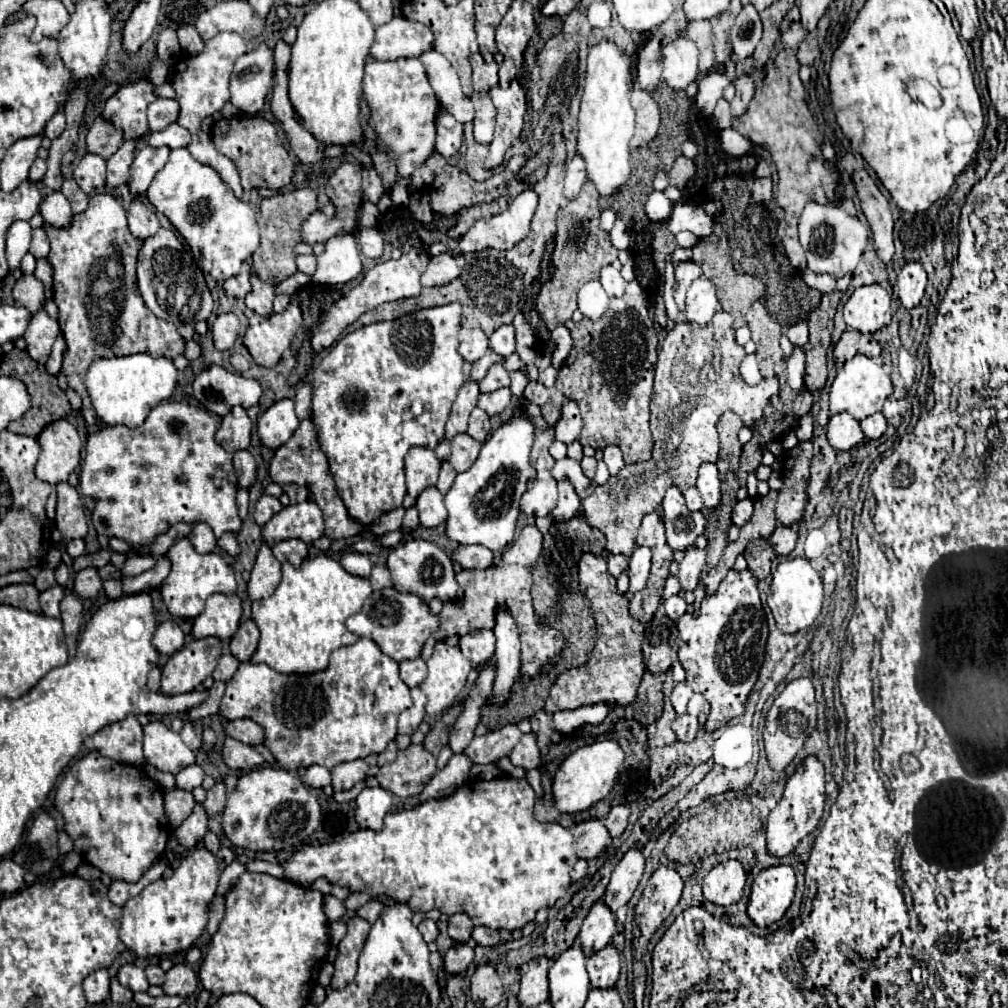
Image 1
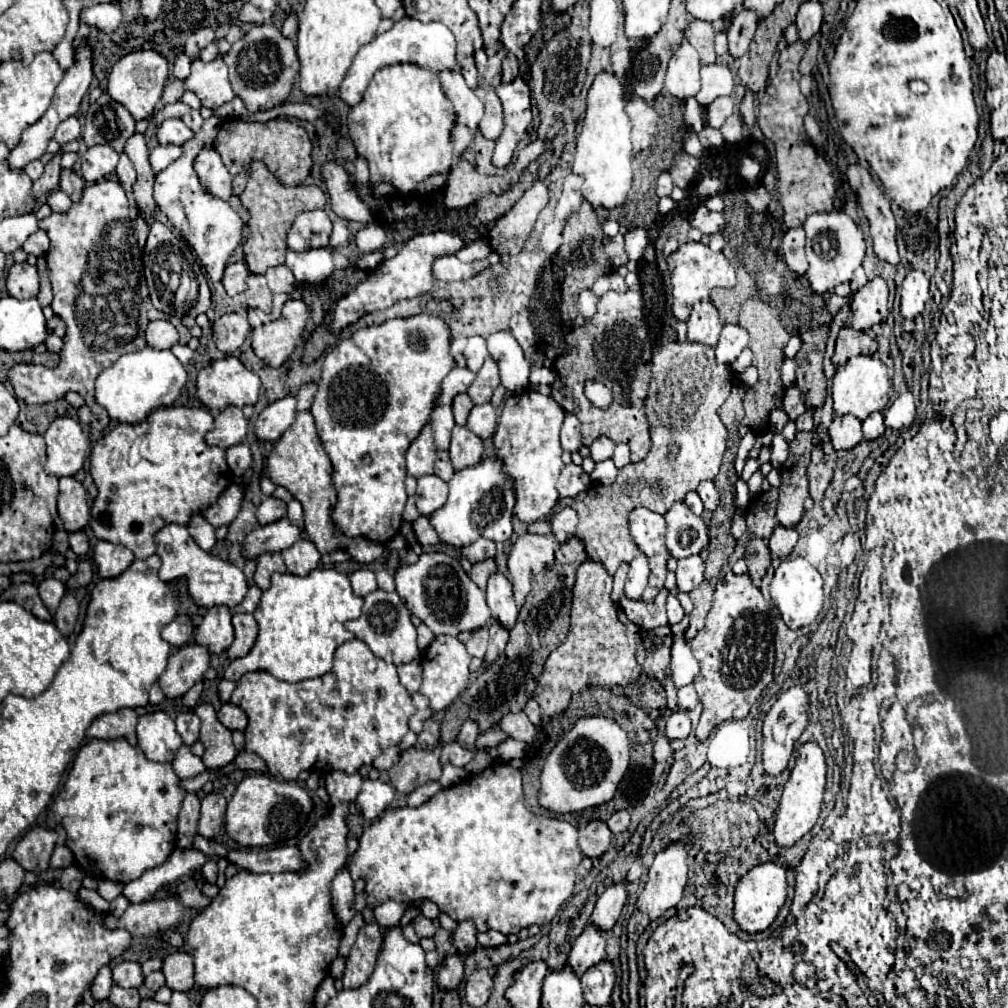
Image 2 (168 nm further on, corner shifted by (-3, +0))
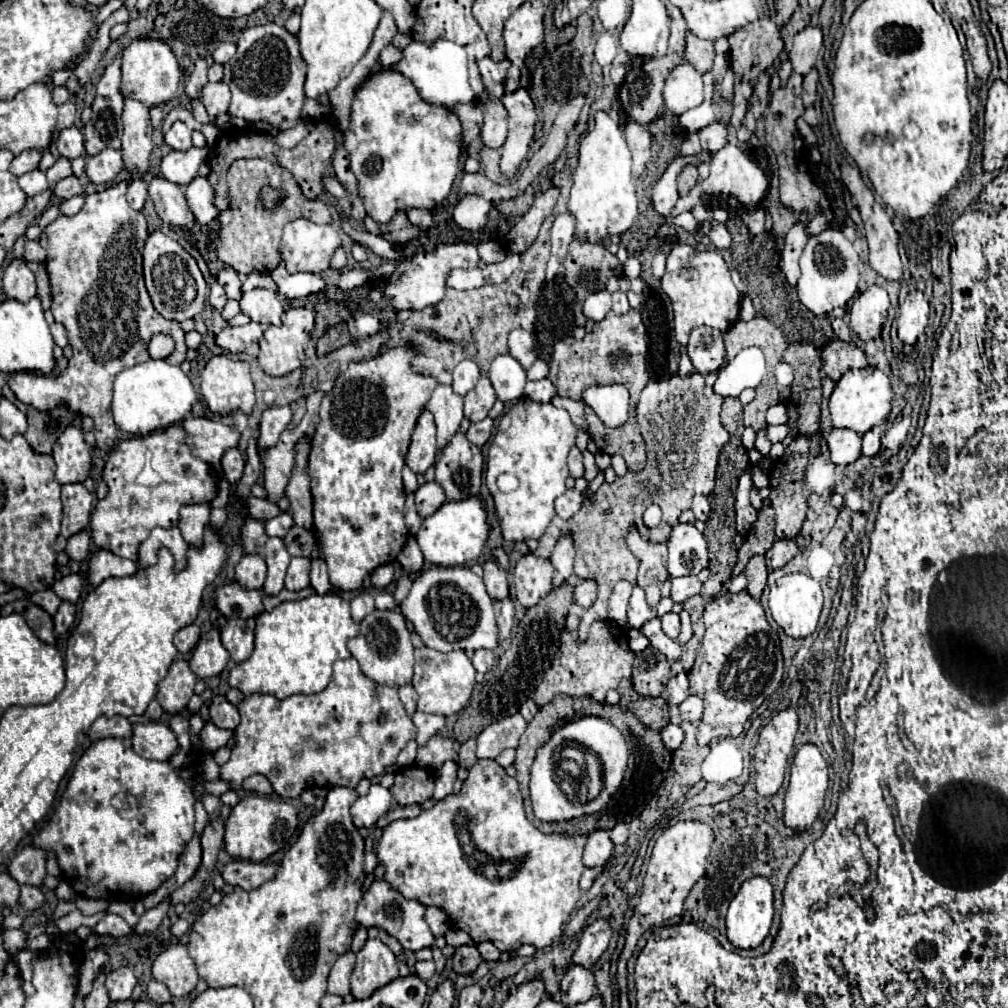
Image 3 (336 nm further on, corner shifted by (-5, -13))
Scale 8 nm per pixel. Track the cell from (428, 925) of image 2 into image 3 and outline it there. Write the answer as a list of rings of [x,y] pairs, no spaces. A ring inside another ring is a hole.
[[[376,880],[372,882],[372,886],[368,888],[368,892],[364,894],[364,898],[358,904],[356,910],[356,922],[370,928],[376,926],[380,930],[386,930],[388,934],[392,934],[394,938],[398,938],[398,942],[412,952],[418,952],[422,948],[430,948],[434,944],[434,936],[428,928],[428,924],[424,922],[424,906],[418,904],[416,900],[404,900],[400,892],[392,890],[392,886],[384,880]]]

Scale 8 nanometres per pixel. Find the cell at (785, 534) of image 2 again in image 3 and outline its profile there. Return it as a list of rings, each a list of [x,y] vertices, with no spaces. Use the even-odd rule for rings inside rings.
[[[776,540],[772,548],[766,552],[766,562],[772,570],[786,566],[798,554],[796,540]]]

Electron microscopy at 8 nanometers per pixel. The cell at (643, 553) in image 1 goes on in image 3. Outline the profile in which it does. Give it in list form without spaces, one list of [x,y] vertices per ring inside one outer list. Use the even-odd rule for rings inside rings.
[[[636,584],[628,602],[628,624],[638,630],[646,620],[650,620],[650,616],[656,616],[656,610],[648,606],[646,592]]]

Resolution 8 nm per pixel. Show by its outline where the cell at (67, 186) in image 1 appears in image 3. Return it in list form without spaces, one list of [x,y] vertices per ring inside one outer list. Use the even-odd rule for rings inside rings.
[[[68,176],[68,178],[60,180],[60,182],[54,186],[54,194],[56,194],[58,198],[62,198],[62,200],[68,200],[68,198],[72,198],[72,196],[84,194],[84,190],[82,190],[82,186],[80,186],[80,182],[78,182],[76,176]]]

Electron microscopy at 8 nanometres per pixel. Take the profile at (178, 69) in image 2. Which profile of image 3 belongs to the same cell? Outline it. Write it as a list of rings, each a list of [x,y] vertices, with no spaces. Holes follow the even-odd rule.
[[[194,98],[194,100],[190,102],[190,106],[192,106],[192,114],[194,114],[194,118],[196,118],[198,122],[208,122],[208,124],[214,124],[214,118],[210,118],[210,116],[206,114],[204,104],[202,104],[198,98]]]

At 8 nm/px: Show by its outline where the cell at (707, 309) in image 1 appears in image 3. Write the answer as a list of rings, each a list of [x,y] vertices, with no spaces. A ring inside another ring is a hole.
[[[710,326],[694,328],[688,342],[688,356],[696,372],[708,374],[718,370],[722,366],[722,360],[726,358],[724,334]]]

